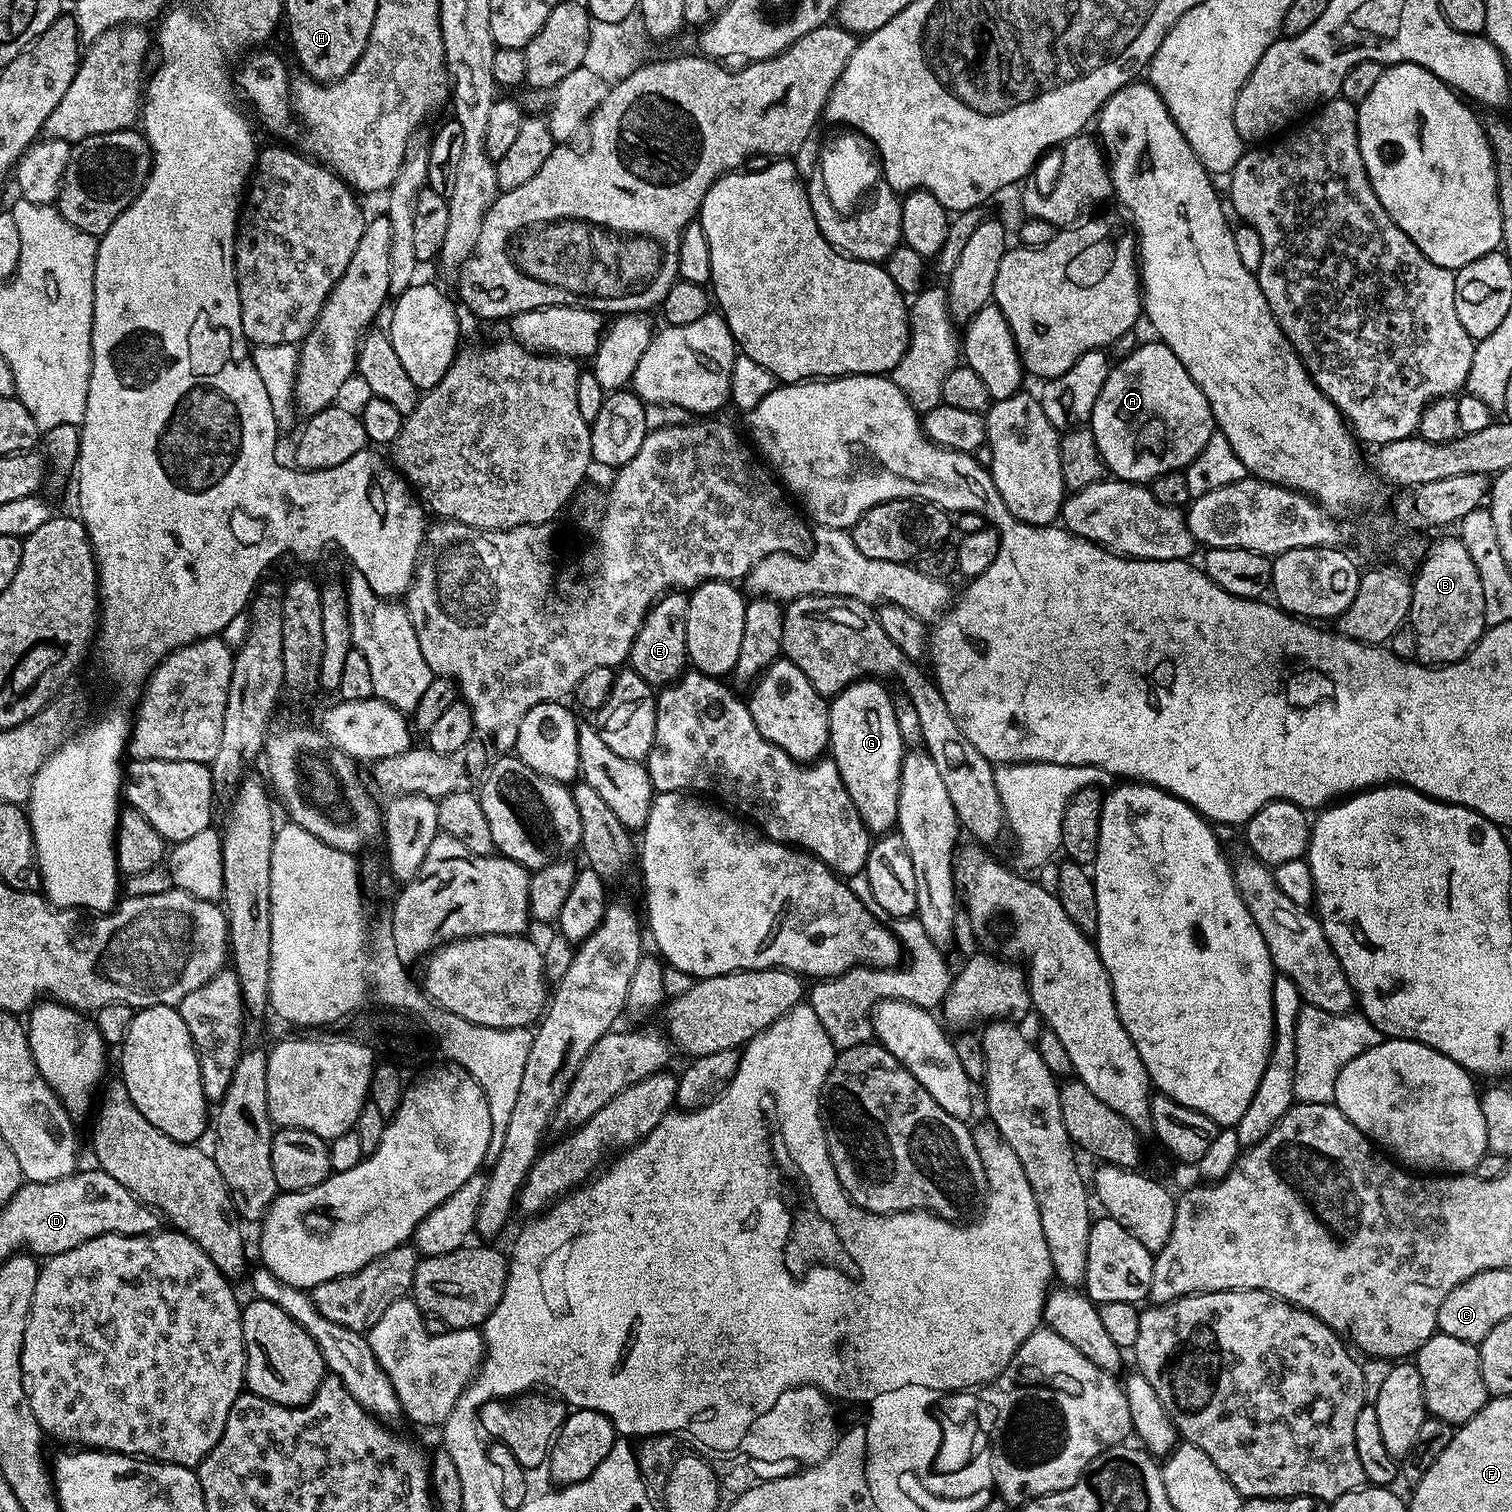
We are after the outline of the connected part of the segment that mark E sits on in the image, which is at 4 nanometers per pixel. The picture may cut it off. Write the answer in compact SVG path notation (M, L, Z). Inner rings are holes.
M684 590L665 592L651 608L638 630L628 655L631 671L637 672L647 684L667 686L680 679L689 663L686 646L686 610L689 593ZM685 664L685 665L684 665Z

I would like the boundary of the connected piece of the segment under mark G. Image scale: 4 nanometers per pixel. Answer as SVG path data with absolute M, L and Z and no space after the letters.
M876 678L857 680L855 684L851 684L850 687L842 689L839 694L831 697L828 706L830 759L838 766L838 774L850 794L850 802L854 802L862 822L872 834L888 834L896 828L898 786L906 751L902 734L898 734L898 721L894 719L892 696L880 684L883 683Z

